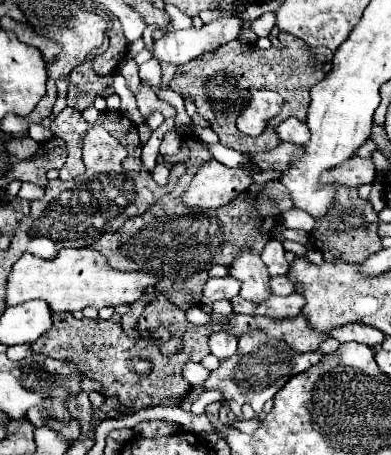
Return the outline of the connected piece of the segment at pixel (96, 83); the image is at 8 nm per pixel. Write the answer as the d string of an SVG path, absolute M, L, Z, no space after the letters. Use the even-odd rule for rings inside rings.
M106 38L101 47L93 49L89 53L89 57L85 59L83 65L79 65L73 73L71 73L71 84L69 98L67 98L67 105L77 109L77 111L83 111L87 107L93 105L93 99L103 95L107 97L109 93L109 87L113 85L113 75L97 75L93 71L93 61L97 55L105 52L109 46L109 39Z

